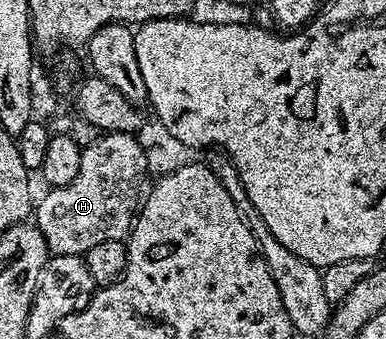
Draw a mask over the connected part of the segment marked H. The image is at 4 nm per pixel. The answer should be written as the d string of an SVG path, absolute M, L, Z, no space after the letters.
M101 133L100 138L82 149L82 165L78 168L78 176L70 180L70 184L53 186L44 199L34 206L34 225L40 229L52 254L84 255L94 244L103 244L106 240L127 239L134 215L138 210L140 181L149 173L146 156L139 146L136 134Z

